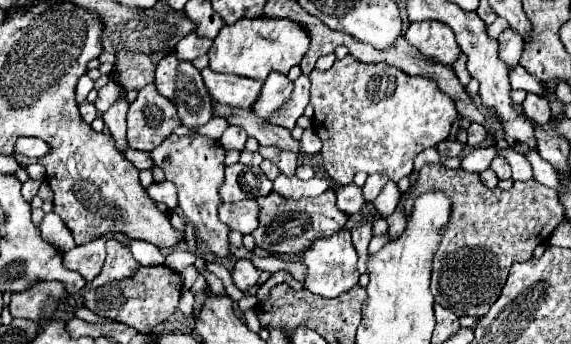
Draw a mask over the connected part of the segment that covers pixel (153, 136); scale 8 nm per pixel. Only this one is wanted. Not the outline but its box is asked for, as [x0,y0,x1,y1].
[127,84,181,150]

